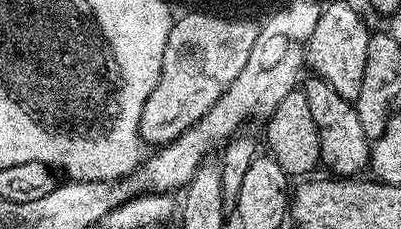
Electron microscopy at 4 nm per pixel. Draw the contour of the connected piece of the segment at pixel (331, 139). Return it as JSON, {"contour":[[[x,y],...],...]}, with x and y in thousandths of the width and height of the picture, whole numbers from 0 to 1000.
{"contour":[[[791,332],[766,336],[748,389],[768,437],[768,472],[778,485],[778,524],[788,524],[788,559],[798,594],[800,721],[823,738],[833,769],[893,769],[915,738],[923,699],[925,607],[908,594],[908,555],[898,541],[898,507],[888,507],[883,450],[870,428],[848,419],[818,349]]]}

